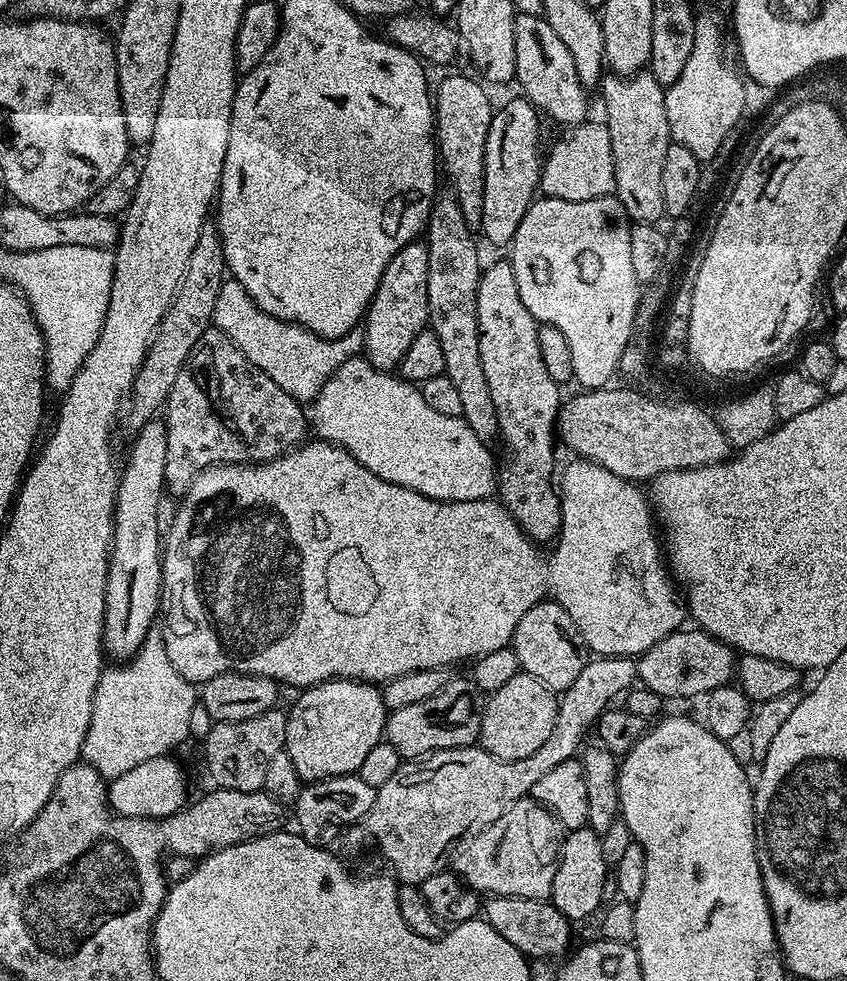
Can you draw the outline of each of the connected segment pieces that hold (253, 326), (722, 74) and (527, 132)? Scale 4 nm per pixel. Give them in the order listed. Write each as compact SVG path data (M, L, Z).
M231 278L225 279L218 290L212 322L226 334L226 338L230 338L230 342L234 342L234 346L238 346L238 350L242 350L242 354L246 354L250 362L254 362L254 366L258 366L258 370L274 378L286 394L301 402L314 401L330 376L364 346L364 334L360 330L327 340L301 324L291 324L266 314L266 310L262 310L254 298L246 294L241 284Z
M701 11L697 15L694 50L690 50L690 58L682 74L678 74L678 82L667 85L664 93L671 139L686 146L701 162L718 154L718 146L737 131L736 123L744 112L745 81L740 81L735 70L724 61L724 32L719 24L719 18L712 12Z
M523 98L517 100L508 100L504 105L497 107L492 114L492 121L490 122L490 130L486 134L486 158L484 159L484 193L482 194L482 214L480 215L480 223L478 225L479 231L484 231L484 236L492 244L504 244L504 246L511 245L514 234L518 230L518 226L522 222L522 218L526 214L528 205L532 203L534 197L537 195L540 187L540 169L542 167L542 148L540 152L540 120L542 121L541 113L534 107L534 105Z

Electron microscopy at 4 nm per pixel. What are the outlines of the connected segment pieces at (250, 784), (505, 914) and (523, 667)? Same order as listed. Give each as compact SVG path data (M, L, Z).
M279 707L258 714L254 718L242 718L242 722L216 722L211 725L204 740L204 760L212 775L212 784L239 792L259 792L266 782L266 769L270 758L284 751L287 715Z
M488 896L482 904L482 916L490 926L494 926L494 930L498 930L498 934L502 934L502 938L510 942L510 946L514 946L522 955L533 961L551 961L551 956L560 956L573 947L573 925L548 900Z
M552 598L541 600L522 614L522 622L518 622L514 630L510 647L518 658L520 671L538 678L538 682L556 694L567 690L570 682L582 674L586 663L584 639L578 634L570 614L566 614L566 610Z

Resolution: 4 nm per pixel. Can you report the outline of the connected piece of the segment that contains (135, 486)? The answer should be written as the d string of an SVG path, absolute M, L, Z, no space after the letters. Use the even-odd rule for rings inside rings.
M153 418L140 427L135 433L132 449L128 452L128 465L123 465L120 475L120 486L116 491L116 536L112 540L112 559L108 562L108 597L106 598L106 610L104 611L104 650L109 657L117 656L115 659L120 662L127 662L140 647L142 642L153 631L155 622L158 620L158 613L162 608L162 524L160 528L160 499L166 496L166 485L164 482L164 471L166 470L166 426L163 419Z

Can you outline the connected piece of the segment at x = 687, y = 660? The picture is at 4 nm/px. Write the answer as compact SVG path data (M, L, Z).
M695 630L672 632L662 642L650 646L636 660L636 674L639 683L654 690L654 694L664 697L665 701L688 700L691 696L703 697L716 688L731 685L738 663L737 653L729 644L714 639L708 632Z

